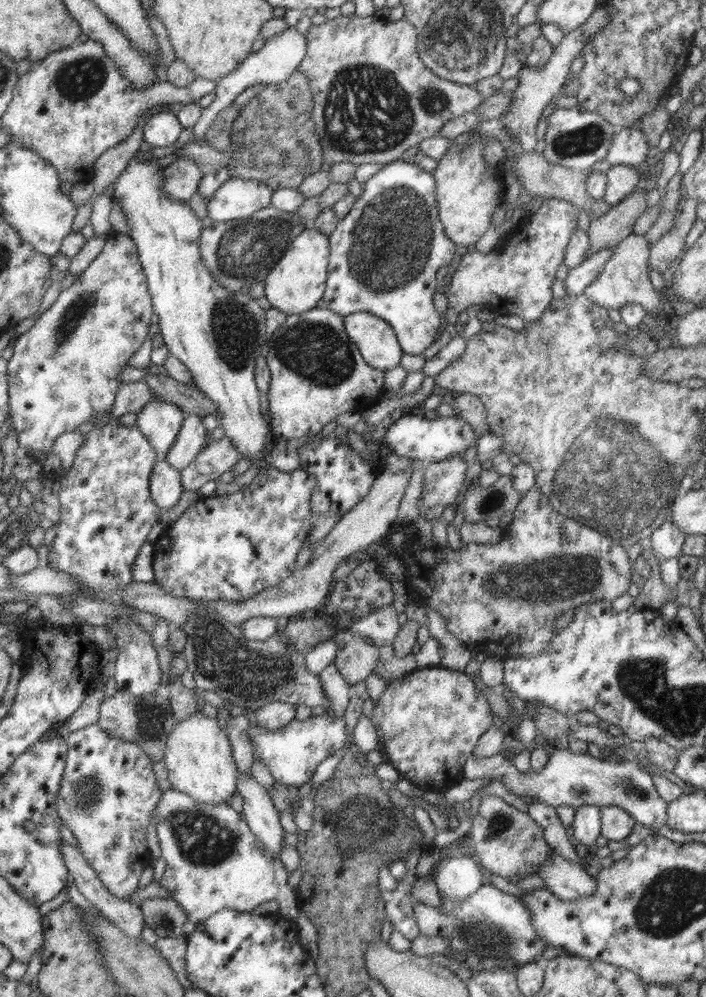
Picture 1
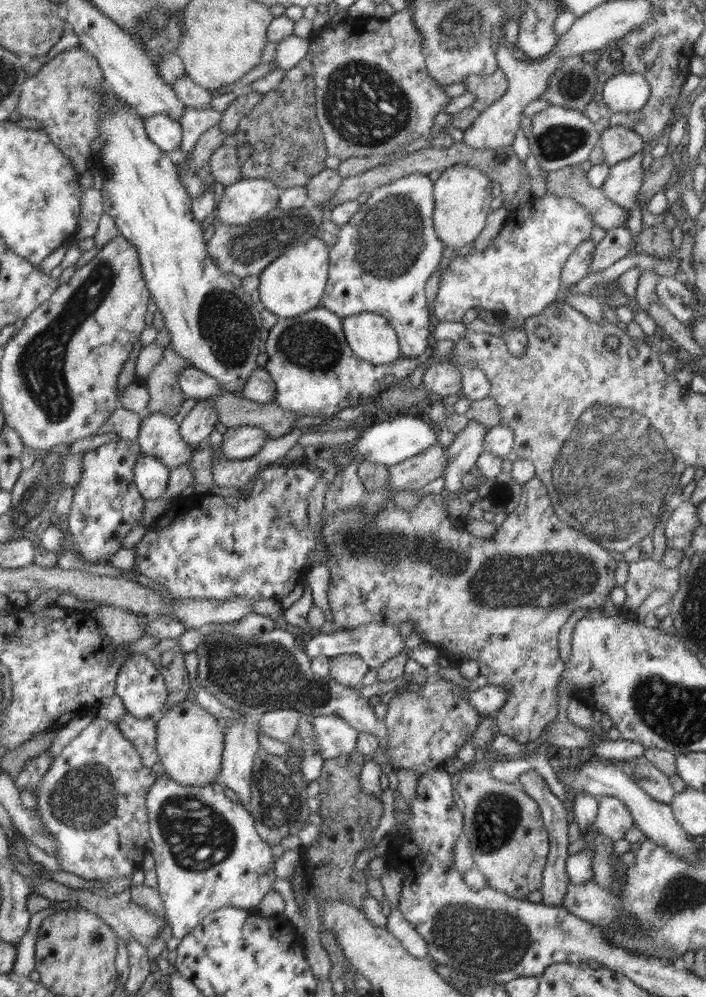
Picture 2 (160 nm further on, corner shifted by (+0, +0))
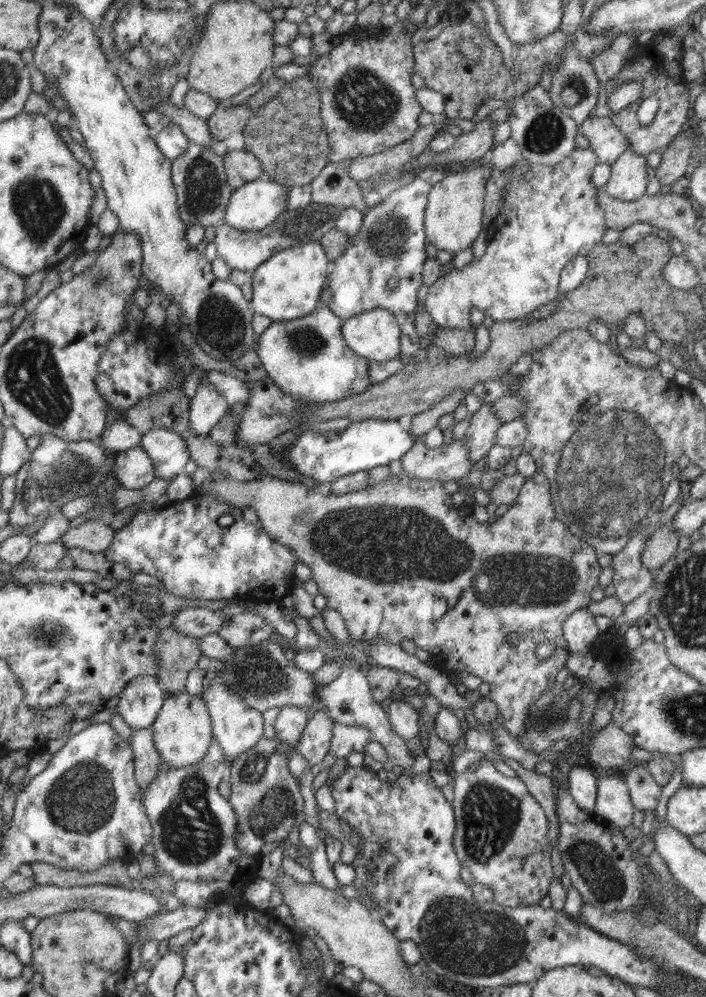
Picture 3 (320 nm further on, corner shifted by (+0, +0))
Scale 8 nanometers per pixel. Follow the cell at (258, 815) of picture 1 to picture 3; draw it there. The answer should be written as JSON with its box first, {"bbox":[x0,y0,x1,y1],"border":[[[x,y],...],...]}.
{"bbox":[201,670,264,762],"border":[[[216,670],[209,672],[211,677],[210,686],[202,693],[201,697],[206,703],[209,715],[212,721],[213,736],[216,737],[218,744],[222,747],[226,758],[232,762],[243,752],[250,750],[264,734],[263,718],[260,711],[248,708],[235,694],[230,690],[229,683],[222,682],[217,677]]]}

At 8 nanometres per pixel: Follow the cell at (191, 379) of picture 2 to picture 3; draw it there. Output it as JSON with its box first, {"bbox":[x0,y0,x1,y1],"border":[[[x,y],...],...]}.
{"bbox":[199,372,250,407],"border":[[[205,372],[199,379],[199,384],[210,384],[216,389],[228,404],[228,407],[246,406],[250,391],[239,379],[224,372]]]}

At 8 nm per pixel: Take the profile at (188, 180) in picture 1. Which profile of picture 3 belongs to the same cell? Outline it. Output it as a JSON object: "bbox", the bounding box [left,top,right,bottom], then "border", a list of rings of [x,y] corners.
{"bbox":[208,103,254,142],"border":[[[218,103],[217,109],[208,120],[208,132],[215,142],[226,140],[233,132],[241,132],[253,113],[254,110],[246,105],[225,109]]]}

